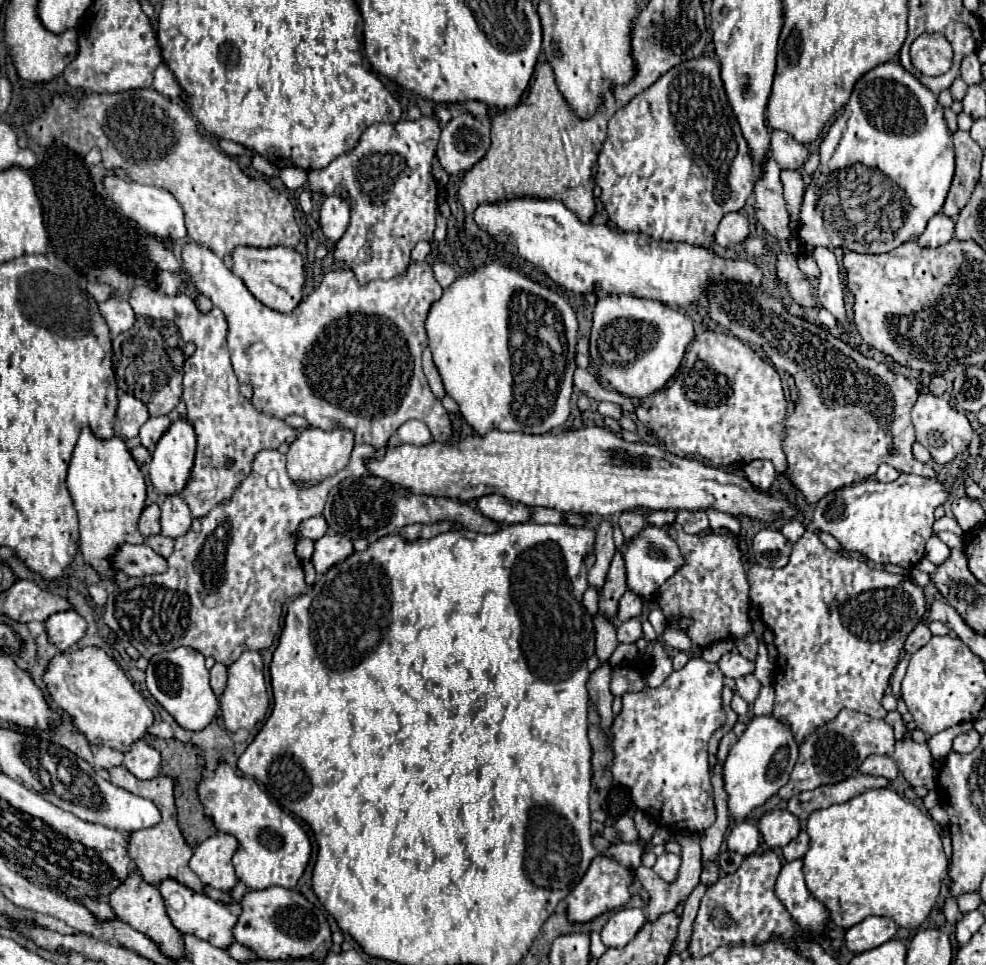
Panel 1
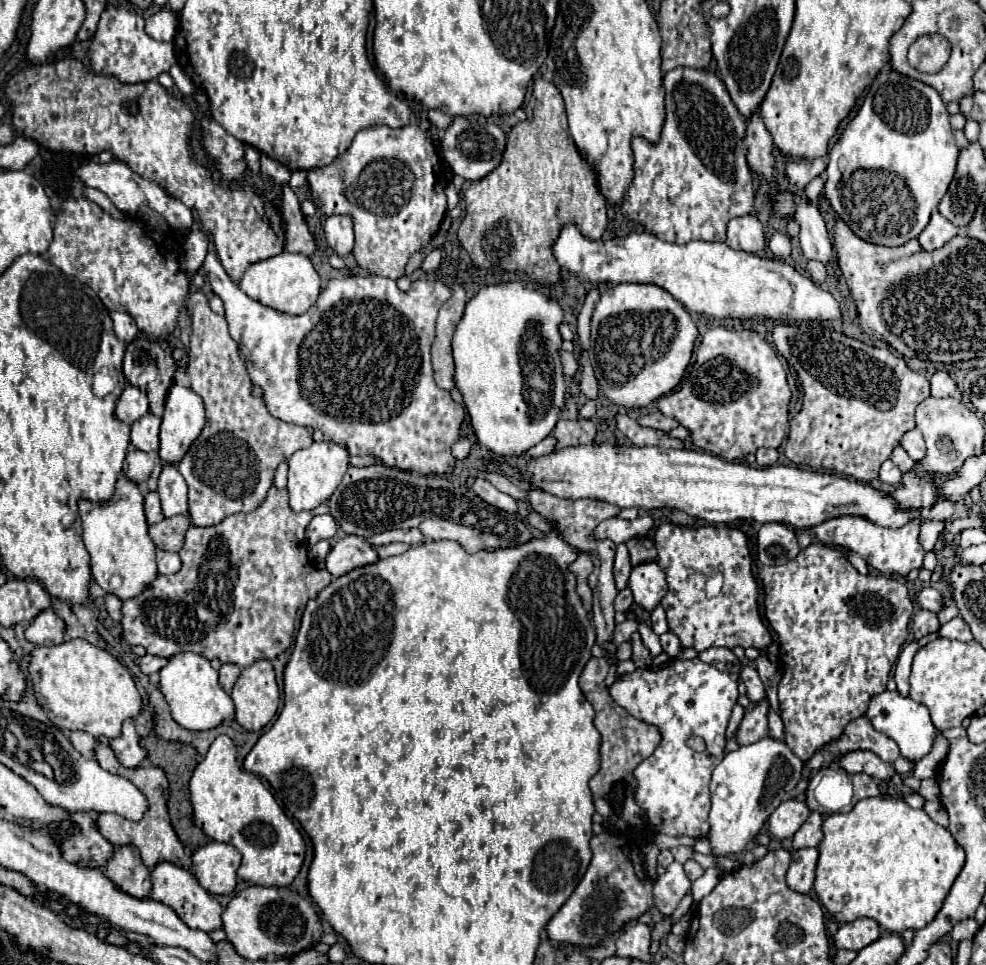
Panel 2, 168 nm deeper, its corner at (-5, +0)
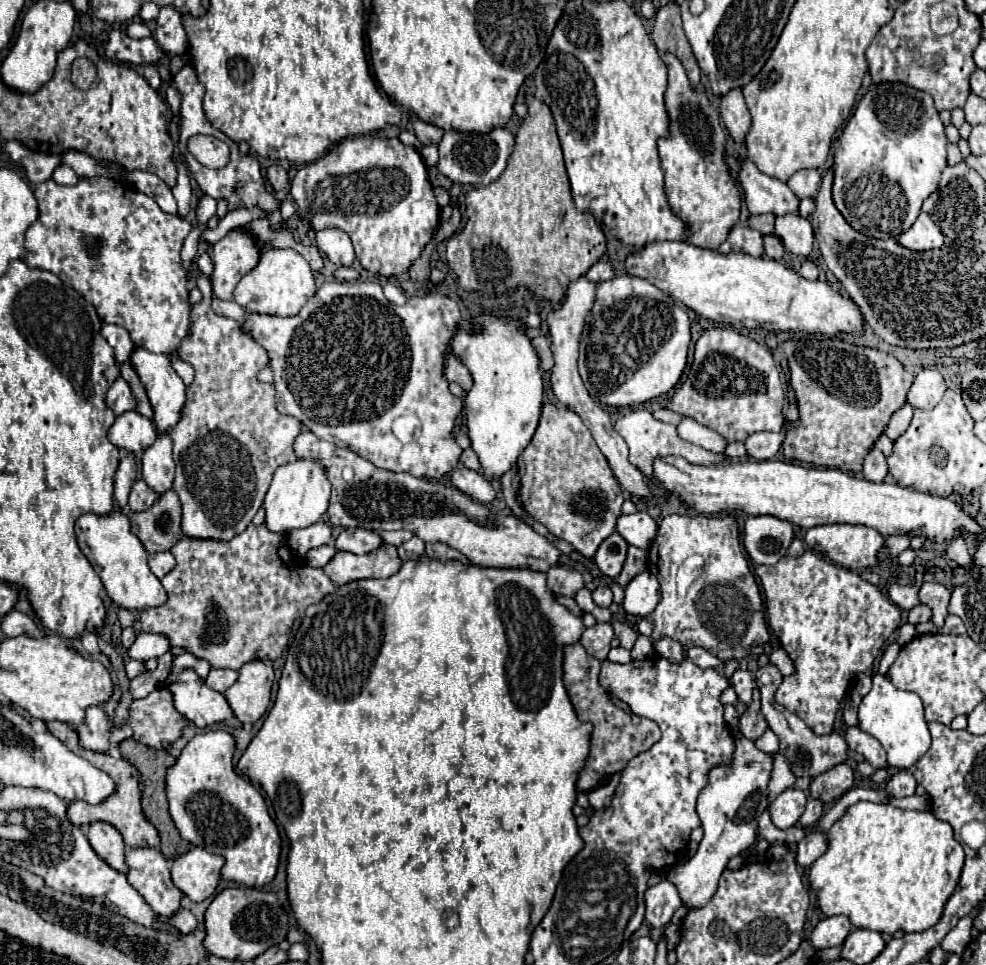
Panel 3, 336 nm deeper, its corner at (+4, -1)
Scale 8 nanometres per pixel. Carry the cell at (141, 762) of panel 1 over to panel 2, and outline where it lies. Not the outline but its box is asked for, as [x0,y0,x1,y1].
[109,720,147,768]

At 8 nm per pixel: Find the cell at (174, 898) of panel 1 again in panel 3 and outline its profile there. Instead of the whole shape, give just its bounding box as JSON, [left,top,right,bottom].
[128,849,184,915]

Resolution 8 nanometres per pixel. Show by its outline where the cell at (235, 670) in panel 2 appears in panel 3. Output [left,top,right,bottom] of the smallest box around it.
[206,669,238,693]

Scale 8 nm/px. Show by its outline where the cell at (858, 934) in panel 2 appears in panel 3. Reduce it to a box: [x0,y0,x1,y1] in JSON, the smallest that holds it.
[810,915,850,949]

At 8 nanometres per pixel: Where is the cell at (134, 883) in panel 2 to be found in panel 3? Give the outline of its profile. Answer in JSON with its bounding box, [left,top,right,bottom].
[88,823,128,873]

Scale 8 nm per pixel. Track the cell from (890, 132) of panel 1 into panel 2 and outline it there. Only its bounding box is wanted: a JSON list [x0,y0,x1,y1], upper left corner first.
[825,70,959,246]

